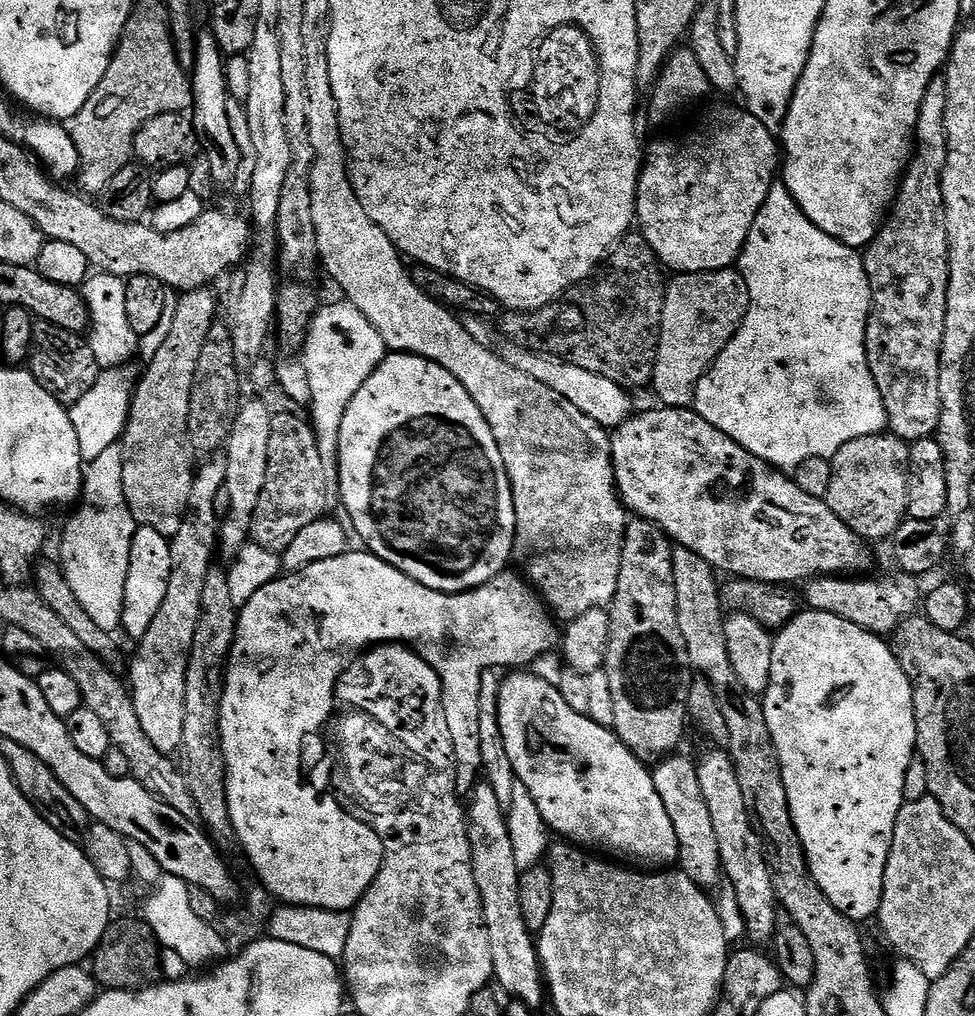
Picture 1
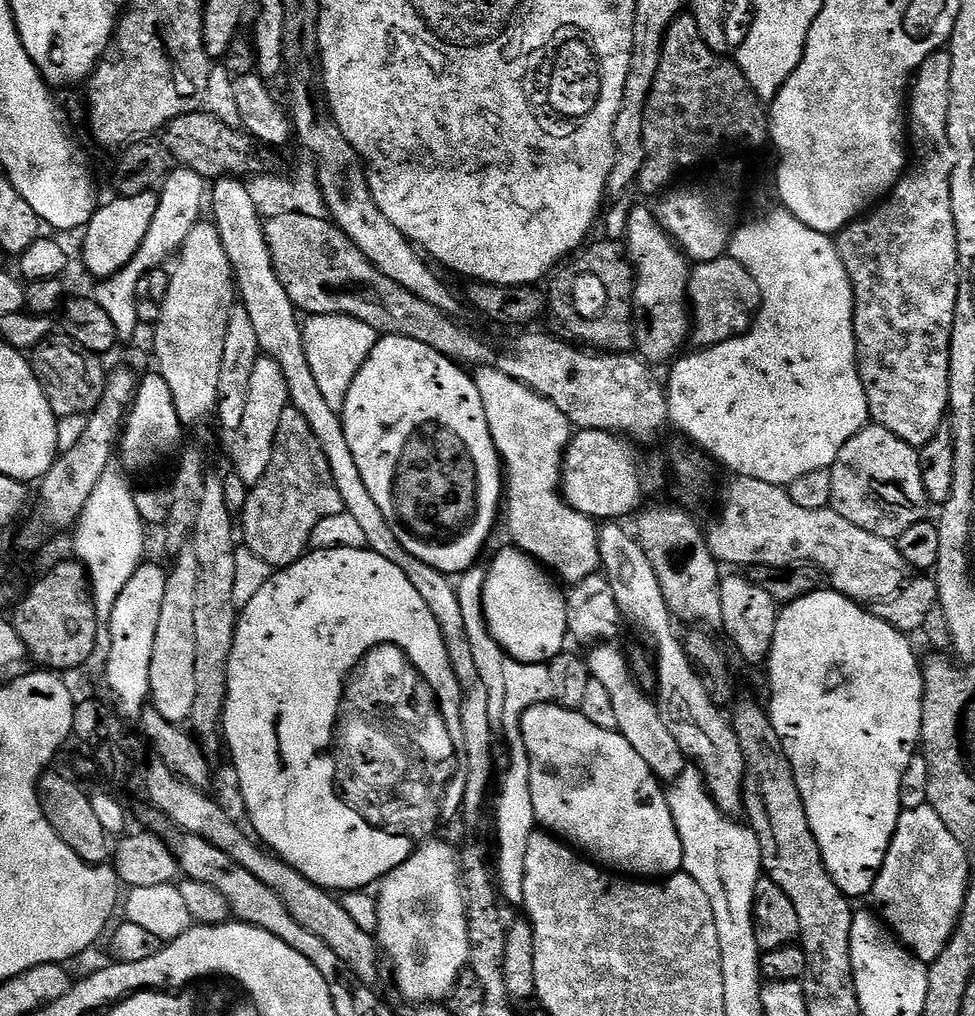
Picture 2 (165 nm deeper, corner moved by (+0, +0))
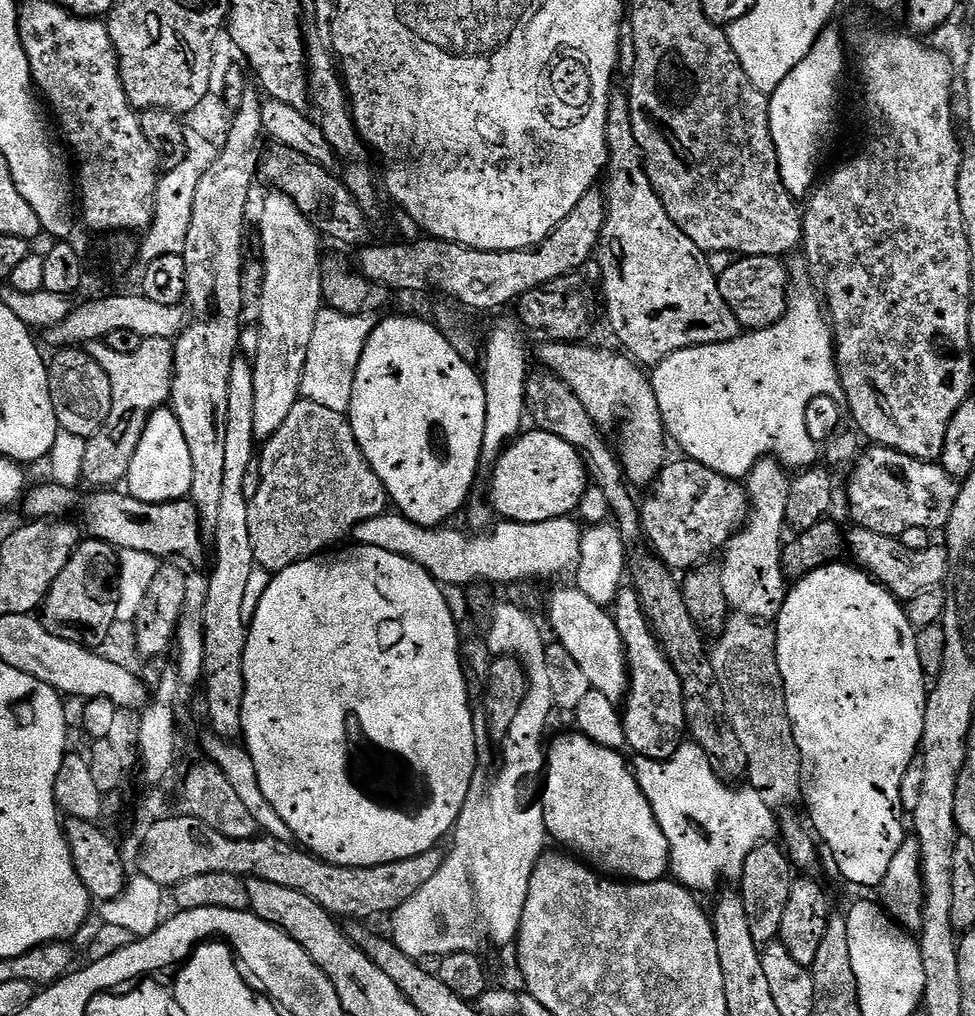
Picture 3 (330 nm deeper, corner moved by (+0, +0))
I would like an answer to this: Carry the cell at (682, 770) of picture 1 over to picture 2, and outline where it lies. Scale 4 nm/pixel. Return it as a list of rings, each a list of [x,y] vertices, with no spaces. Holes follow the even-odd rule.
[[[601,642],[591,649],[592,653],[587,653],[588,672],[592,679],[602,682],[602,687],[610,694],[610,703],[614,705],[614,715],[616,715],[618,726],[616,731],[634,746],[638,755],[646,761],[646,766],[656,775],[661,782],[671,782],[680,775],[685,767],[686,761],[678,742],[674,742],[674,734],[670,734],[670,729],[666,722],[662,722],[662,714],[656,709],[655,699],[648,696],[636,673],[632,671],[629,657],[624,656],[624,652],[612,642]]]

